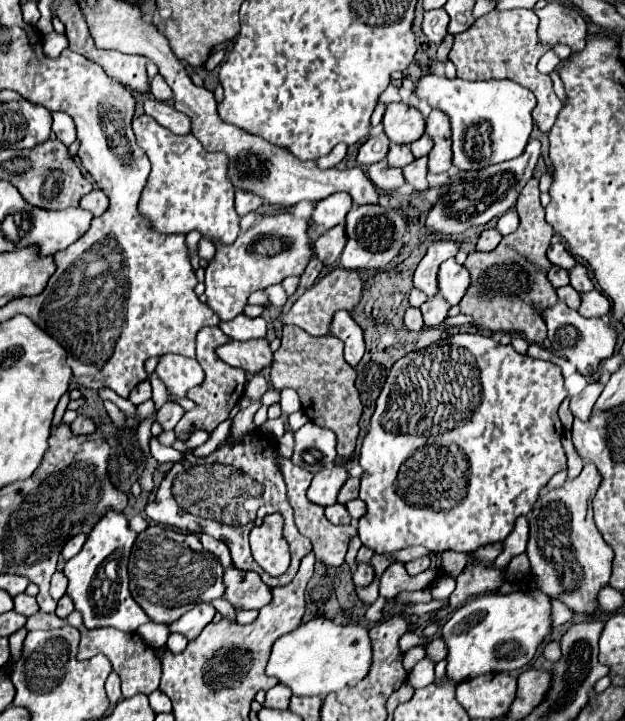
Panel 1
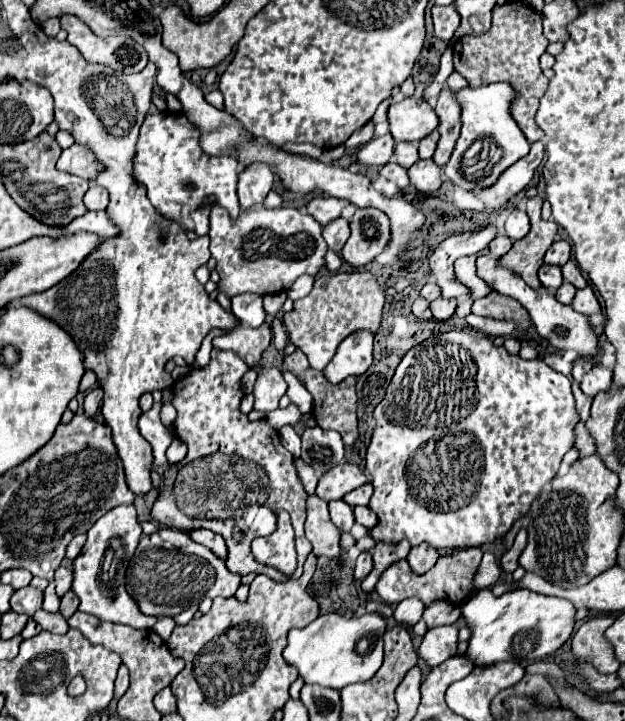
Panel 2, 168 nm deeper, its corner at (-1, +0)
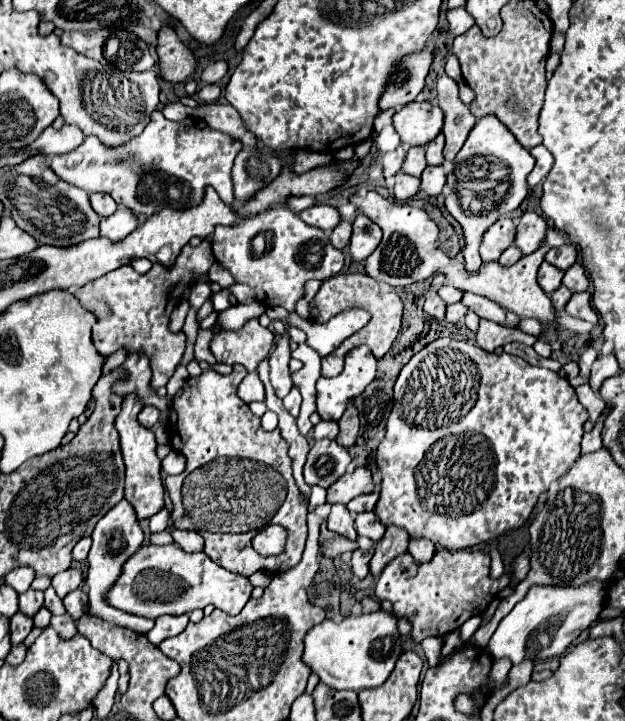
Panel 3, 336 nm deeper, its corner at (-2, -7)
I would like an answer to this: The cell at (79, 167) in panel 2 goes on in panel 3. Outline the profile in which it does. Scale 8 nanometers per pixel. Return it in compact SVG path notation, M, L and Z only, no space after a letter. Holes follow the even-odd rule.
M156 110L144 132L118 148L104 148L96 136L86 136L86 140L72 152L46 156L46 160L54 174L68 184L78 186L88 194L106 192L116 200L116 204L130 208L136 214L152 216L164 206L198 206L206 186L214 186L218 196L226 204L232 204L234 192L230 170L240 150L242 144L238 140L234 140L230 134L212 130L200 118L172 122L164 118L160 110Z

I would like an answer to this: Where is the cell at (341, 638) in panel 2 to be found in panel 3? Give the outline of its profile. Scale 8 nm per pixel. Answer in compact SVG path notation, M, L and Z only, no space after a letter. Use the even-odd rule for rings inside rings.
M378 610L362 616L346 616L340 624L324 620L304 638L304 662L320 676L320 682L336 690L378 688L394 670L402 654L402 634L392 612Z

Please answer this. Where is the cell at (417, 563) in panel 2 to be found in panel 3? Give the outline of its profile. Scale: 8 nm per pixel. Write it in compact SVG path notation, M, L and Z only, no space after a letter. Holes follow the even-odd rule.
M410 538L408 552L414 556L416 562L428 562L434 556L434 544L426 538Z

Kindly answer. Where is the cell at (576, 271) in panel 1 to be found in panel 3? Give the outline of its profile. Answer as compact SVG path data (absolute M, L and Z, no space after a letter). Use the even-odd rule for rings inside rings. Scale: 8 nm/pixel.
M576 262L576 264L572 264L568 270L566 270L566 274L564 274L564 278L562 278L562 284L566 286L566 288L570 288L572 292L584 292L584 290L588 290L588 276L586 276L586 270L584 270L584 266L580 264L580 262Z

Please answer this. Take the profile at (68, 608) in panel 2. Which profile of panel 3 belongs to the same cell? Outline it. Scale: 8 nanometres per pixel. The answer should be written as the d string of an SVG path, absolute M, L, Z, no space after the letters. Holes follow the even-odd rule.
M76 588L74 592L68 592L64 596L64 606L66 606L66 612L74 620L78 620L80 616L84 616L88 612L88 608L90 608L90 602L88 602L88 596L86 596L84 588Z

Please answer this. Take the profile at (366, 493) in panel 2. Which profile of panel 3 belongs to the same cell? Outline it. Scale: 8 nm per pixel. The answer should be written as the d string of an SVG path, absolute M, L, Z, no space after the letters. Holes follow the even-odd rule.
M378 492L362 494L362 496L358 496L358 498L354 498L354 500L350 500L350 502L348 502L348 510L350 510L352 514L370 512L370 510L374 510L376 502L378 502Z

